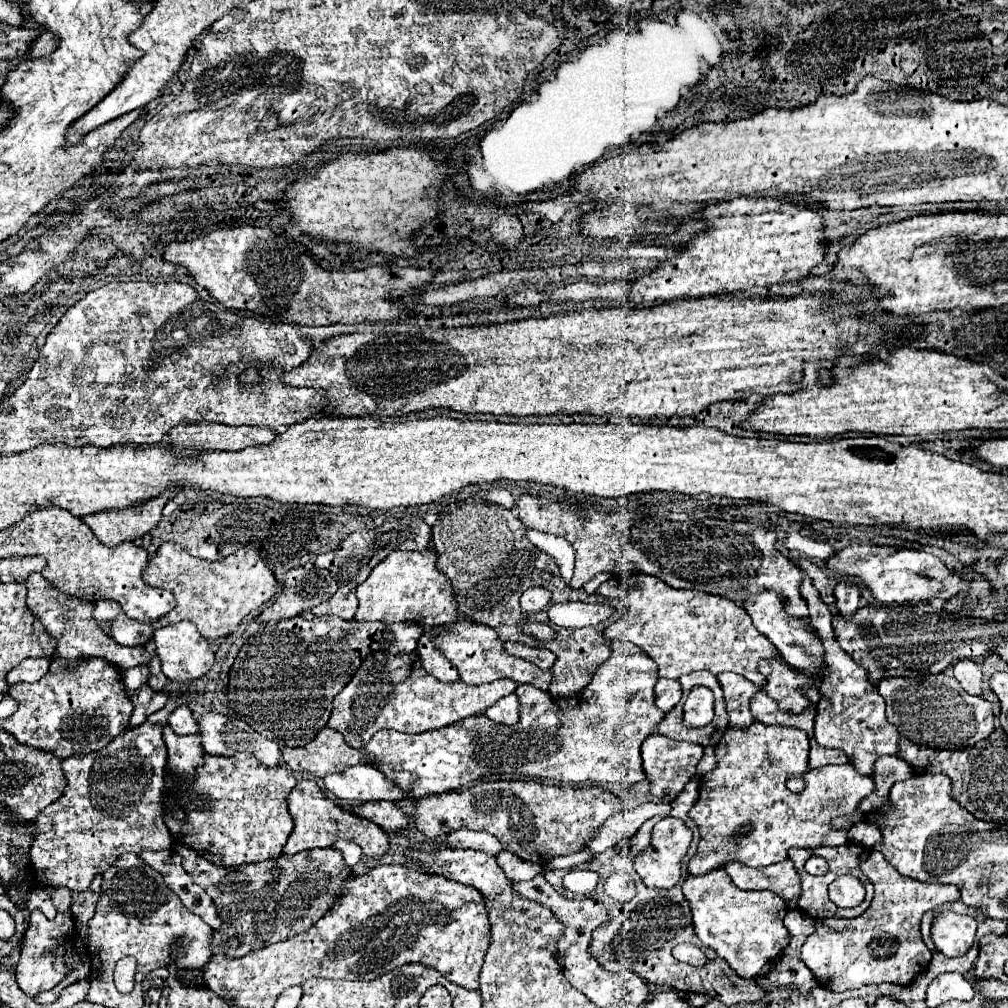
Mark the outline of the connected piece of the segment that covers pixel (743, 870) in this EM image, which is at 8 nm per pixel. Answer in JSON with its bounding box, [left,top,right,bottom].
[726,861,800,909]

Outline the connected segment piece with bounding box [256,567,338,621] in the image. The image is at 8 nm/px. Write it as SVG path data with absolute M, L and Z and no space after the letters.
M290 569L286 573L282 593L256 617L256 621L282 621L296 617L302 611L330 599L336 589L338 583L328 569Z

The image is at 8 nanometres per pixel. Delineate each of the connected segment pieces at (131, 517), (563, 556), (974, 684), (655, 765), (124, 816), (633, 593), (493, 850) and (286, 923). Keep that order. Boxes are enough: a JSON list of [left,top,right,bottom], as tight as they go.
[[82,489,176,547],[528,529,574,585],[954,659,982,695],[642,735,702,801],[30,697,186,891],[598,575,778,685],[446,829,502,855],[174,845,350,957]]

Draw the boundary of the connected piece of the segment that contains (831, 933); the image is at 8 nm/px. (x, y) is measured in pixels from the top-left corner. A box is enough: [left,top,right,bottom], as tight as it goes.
[802,851,960,991]

